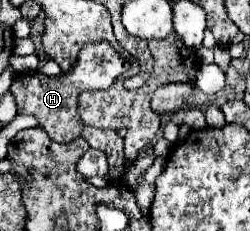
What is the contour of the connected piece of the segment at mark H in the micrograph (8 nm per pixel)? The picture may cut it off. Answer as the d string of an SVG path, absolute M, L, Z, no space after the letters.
M100 41L100 43L86 43L80 53L76 63L72 65L70 71L60 73L58 77L48 77L40 71L28 73L28 93L16 99L18 113L28 113L34 115L40 123L40 127L48 133L48 137L56 143L70 143L82 133L82 119L76 111L76 99L82 91L88 89L108 89L120 75L124 75L132 63L124 59L120 53L112 49L110 43Z

